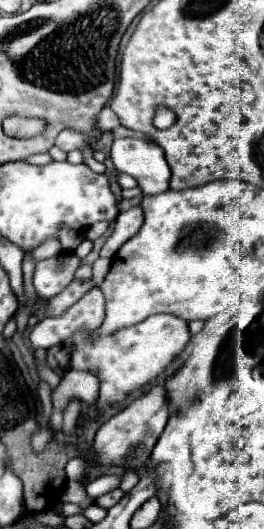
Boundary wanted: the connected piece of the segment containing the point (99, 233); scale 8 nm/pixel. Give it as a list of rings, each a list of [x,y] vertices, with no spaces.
[[[99,221],[99,223],[91,225],[91,227],[86,230],[85,237],[94,242],[95,239],[99,239],[99,237],[103,237],[103,235],[105,235],[105,231],[109,229],[109,225],[111,225],[109,221]]]

